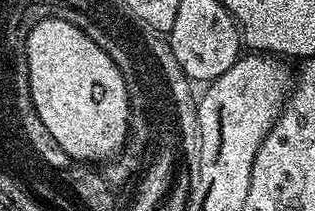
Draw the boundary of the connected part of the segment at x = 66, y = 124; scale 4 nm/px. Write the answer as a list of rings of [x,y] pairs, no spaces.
[[[50,16],[30,25],[26,36],[26,56],[29,91],[33,98],[35,116],[45,122],[45,130],[57,138],[57,146],[72,156],[107,156],[117,142],[123,140],[123,121],[127,120],[127,96],[123,96],[123,81],[119,80],[121,70],[109,54],[96,42],[90,40],[82,29],[67,20]]]

